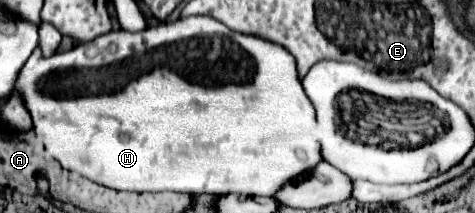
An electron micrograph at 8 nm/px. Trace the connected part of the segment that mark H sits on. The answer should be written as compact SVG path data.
M186 16L186 18L178 18L174 22L160 22L158 26L148 26L146 30L142 32L126 32L126 30L118 30L118 32L108 32L108 34L102 34L90 42L84 42L68 52L56 52L52 54L50 58L42 58L41 48L38 46L33 52L32 56L28 58L28 62L24 64L22 68L22 76L18 78L18 84L16 88L26 96L26 106L30 108L30 114L32 114L32 120L34 120L34 130L36 132L42 132L44 136L44 146L46 150L50 152L50 156L54 156L66 170L72 170L72 172L78 172L80 176L92 180L92 182L98 182L102 186L108 186L108 188L114 188L114 190L134 190L134 192L164 192L164 190L170 190L170 192L188 192L188 194L244 194L244 196L274 196L282 186L302 178L304 174L312 172L324 158L322 158L322 148L320 148L320 142L314 138L314 128L316 128L316 110L310 102L310 98L306 96L304 88L302 88L302 80L298 76L298 70L296 70L296 60L294 56L280 44L274 44L270 40L264 40L260 36L252 36L252 34L242 34L242 32L234 32L230 30L228 26L224 26L220 20L212 18L212 16Z

